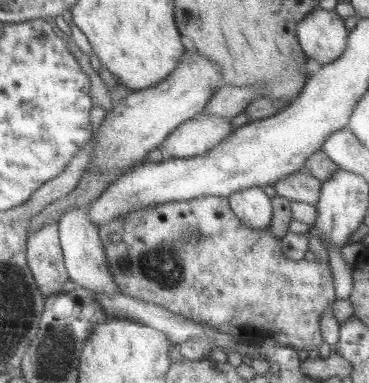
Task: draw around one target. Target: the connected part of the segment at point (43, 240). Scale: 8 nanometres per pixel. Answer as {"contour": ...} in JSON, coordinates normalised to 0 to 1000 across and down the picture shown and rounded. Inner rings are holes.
{"contour":[[[133,585],[84,608],[76,642],[84,702],[117,765],[136,775],[176,762],[171,747],[192,731],[192,721],[165,642],[163,585]]]}

